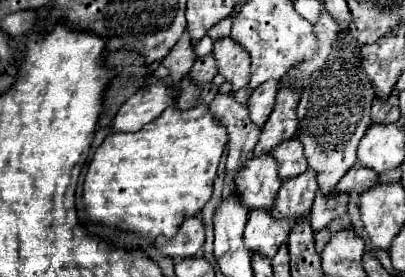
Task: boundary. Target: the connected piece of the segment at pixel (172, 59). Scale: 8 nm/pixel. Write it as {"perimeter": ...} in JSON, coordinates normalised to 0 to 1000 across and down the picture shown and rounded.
{"perimeter":[[[454,116],[440,144],[440,159],[430,166],[430,181],[420,181],[420,195],[405,209],[405,238],[420,253],[420,282],[425,282],[425,318],[435,325],[440,339],[440,318],[444,318],[444,289],[449,274],[474,245],[484,217],[484,195],[479,195],[479,166],[474,166],[474,137],[464,116]]]}

